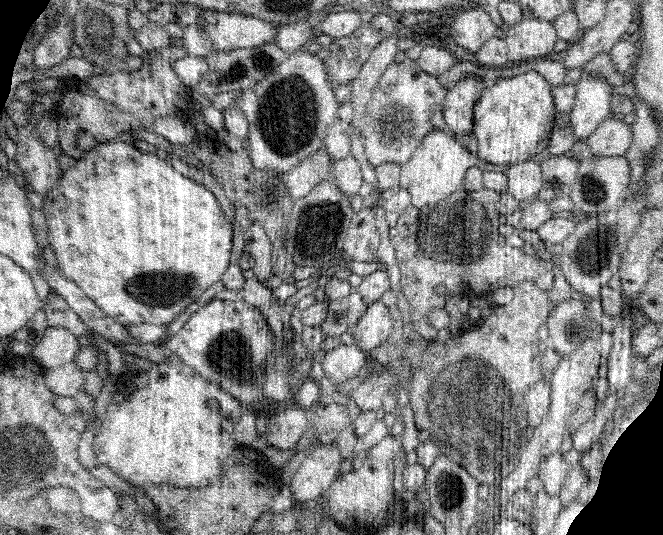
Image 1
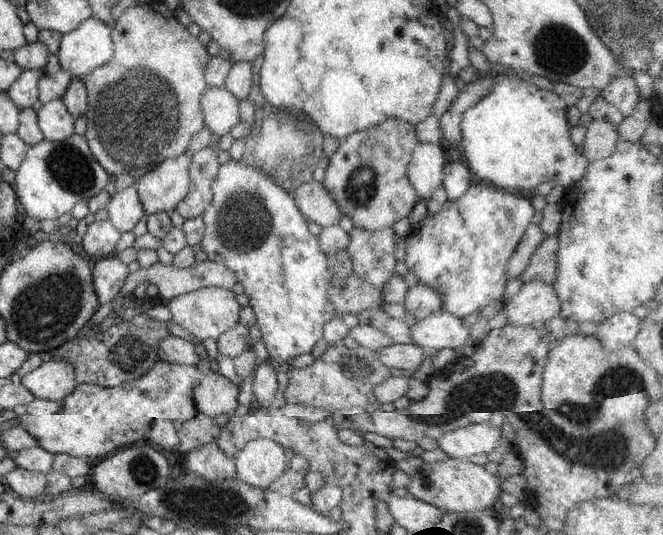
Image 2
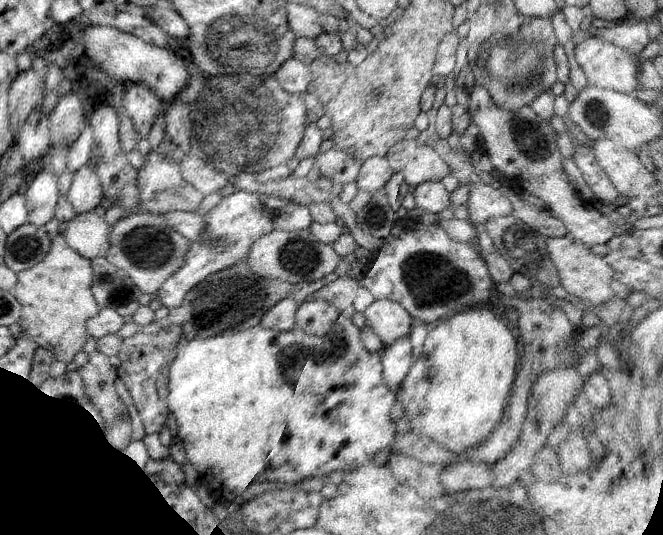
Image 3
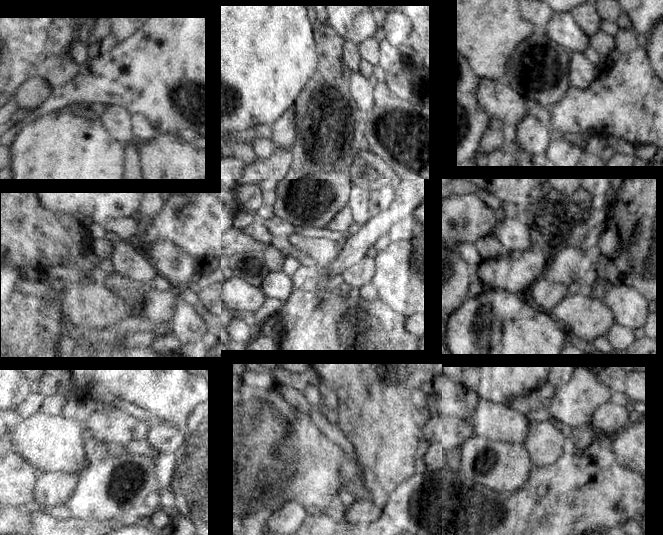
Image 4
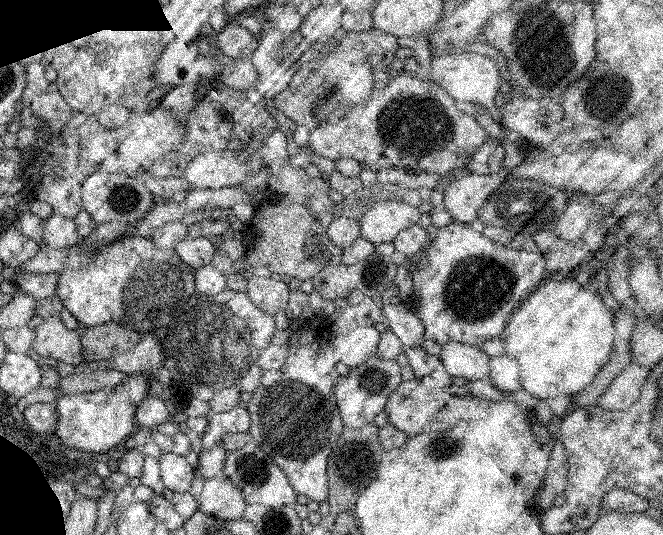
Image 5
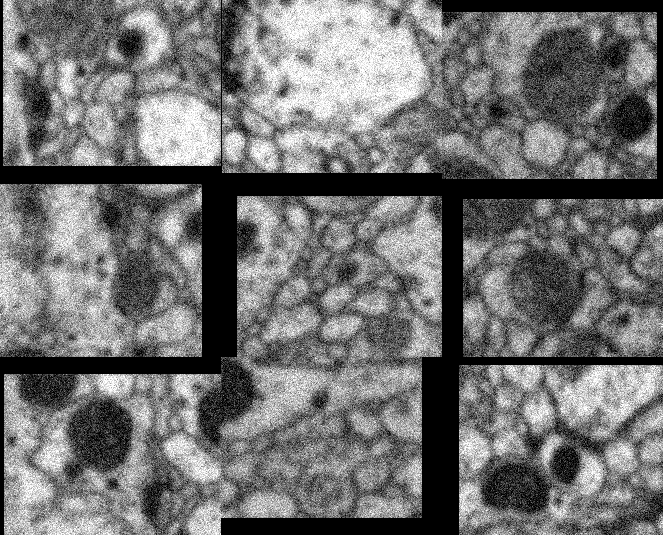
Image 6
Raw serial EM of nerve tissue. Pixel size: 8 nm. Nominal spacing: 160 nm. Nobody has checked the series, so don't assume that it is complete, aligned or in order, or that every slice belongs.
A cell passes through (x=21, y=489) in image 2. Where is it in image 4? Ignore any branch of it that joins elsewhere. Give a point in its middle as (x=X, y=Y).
(x=613, y=417)

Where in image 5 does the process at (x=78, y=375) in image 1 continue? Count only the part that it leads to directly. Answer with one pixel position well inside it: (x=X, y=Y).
(x=648, y=345)

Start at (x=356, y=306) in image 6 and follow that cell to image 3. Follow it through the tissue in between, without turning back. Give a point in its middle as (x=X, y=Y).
(x=342, y=167)

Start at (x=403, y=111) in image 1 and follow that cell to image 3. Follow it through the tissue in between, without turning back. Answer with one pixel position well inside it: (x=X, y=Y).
(x=162, y=189)

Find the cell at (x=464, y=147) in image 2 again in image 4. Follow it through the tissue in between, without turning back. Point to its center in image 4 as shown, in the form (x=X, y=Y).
(x=68, y=164)

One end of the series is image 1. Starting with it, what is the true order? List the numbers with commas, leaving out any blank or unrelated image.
1, 4, 3, 5, 6, 2

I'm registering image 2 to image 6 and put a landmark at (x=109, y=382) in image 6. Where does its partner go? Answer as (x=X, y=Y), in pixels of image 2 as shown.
(x=619, y=342)

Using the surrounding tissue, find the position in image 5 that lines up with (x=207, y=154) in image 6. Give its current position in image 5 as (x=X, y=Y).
(x=520, y=331)

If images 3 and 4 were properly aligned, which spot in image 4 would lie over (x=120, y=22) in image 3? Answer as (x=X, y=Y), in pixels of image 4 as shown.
(x=573, y=269)

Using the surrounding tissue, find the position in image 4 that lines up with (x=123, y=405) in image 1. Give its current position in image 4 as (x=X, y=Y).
(x=45, y=127)

